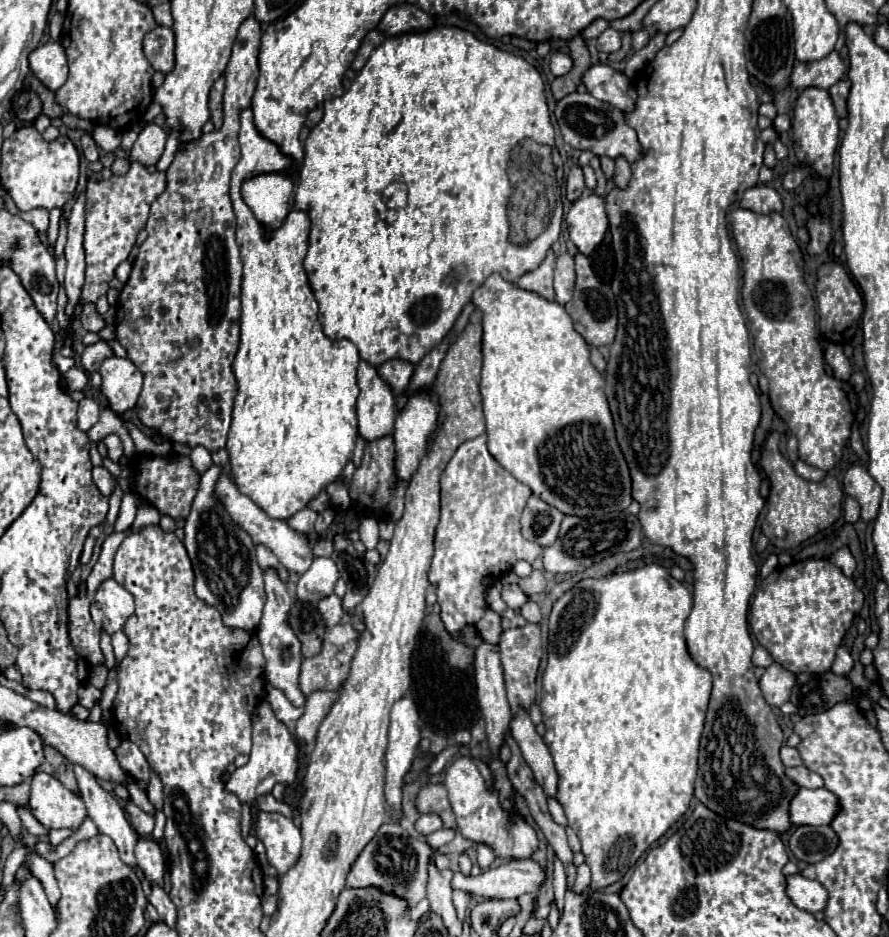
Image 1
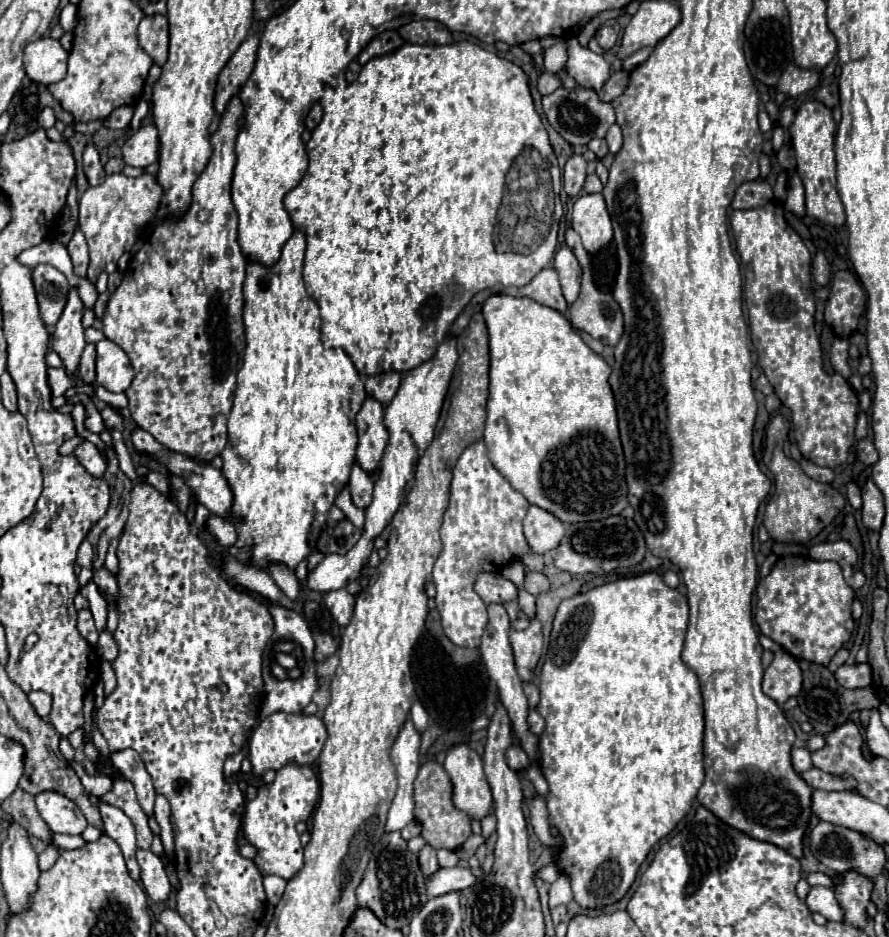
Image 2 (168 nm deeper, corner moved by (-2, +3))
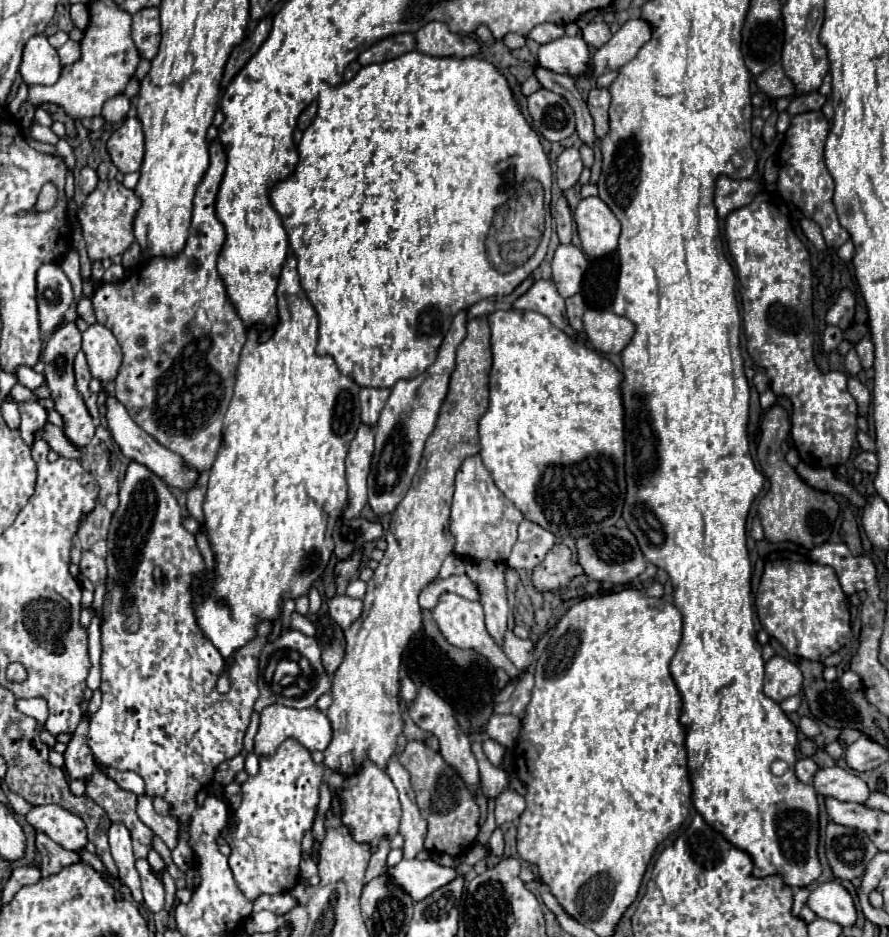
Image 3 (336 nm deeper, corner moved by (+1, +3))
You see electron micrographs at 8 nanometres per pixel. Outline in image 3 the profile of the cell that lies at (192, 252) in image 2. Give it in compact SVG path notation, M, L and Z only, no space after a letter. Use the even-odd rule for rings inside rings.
M215 139L209 153L211 165L195 191L193 221L183 251L175 257L151 257L123 281L101 285L91 299L97 321L111 329L123 349L123 363L115 379L117 401L127 407L143 431L179 453L197 471L211 469L217 457L239 353L247 339L247 327L217 273L225 227L215 215L215 201L227 165L225 149ZM197 309L205 311L207 327L197 323Z

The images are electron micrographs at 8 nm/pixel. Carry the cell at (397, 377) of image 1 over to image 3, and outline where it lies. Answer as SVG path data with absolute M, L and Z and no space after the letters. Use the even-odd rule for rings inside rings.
M363 387L361 389L359 399L361 399L361 419L363 419L363 423L375 427L379 413L389 399L389 393L391 393L391 389L379 389L379 387Z

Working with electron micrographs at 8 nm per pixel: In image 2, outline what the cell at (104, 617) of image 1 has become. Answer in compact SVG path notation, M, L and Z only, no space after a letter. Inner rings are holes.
M100 567L100 569L94 569L94 583L98 585L98 589L106 591L108 595L112 595L112 599L116 599L116 591L118 591L118 583L116 583L116 577L106 569L106 567Z

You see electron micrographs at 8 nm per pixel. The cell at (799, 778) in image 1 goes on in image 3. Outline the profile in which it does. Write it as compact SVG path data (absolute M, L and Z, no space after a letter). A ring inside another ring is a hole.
M837 765L829 769L819 769L817 775L813 775L813 787L817 793L825 797L835 797L839 801L865 803L865 799L869 797L867 783Z

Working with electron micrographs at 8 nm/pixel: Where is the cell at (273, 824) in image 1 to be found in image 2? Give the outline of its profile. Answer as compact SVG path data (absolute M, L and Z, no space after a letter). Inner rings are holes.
M286 763L276 771L272 783L262 785L258 789L256 799L246 803L246 813L242 821L244 837L250 845L256 847L256 857L252 859L262 877L278 875L282 879L294 877L304 861L302 861L302 845L300 835L296 831L298 821L308 821L318 803L318 777L310 765Z

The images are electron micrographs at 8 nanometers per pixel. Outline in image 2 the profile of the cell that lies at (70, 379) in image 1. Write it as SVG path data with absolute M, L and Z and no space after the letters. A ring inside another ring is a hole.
M48 369L48 385L50 385L50 391L52 395L62 395L66 389L70 389L74 383L72 383L72 377L66 375L64 369Z

